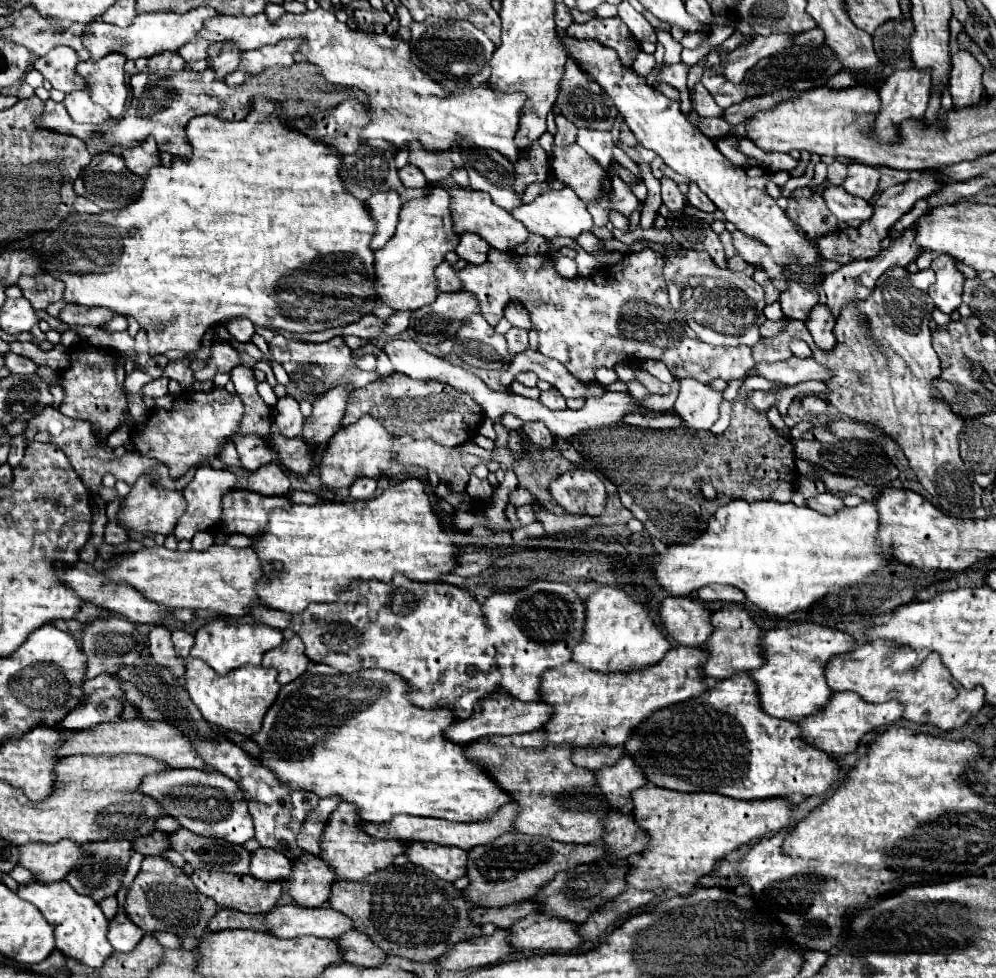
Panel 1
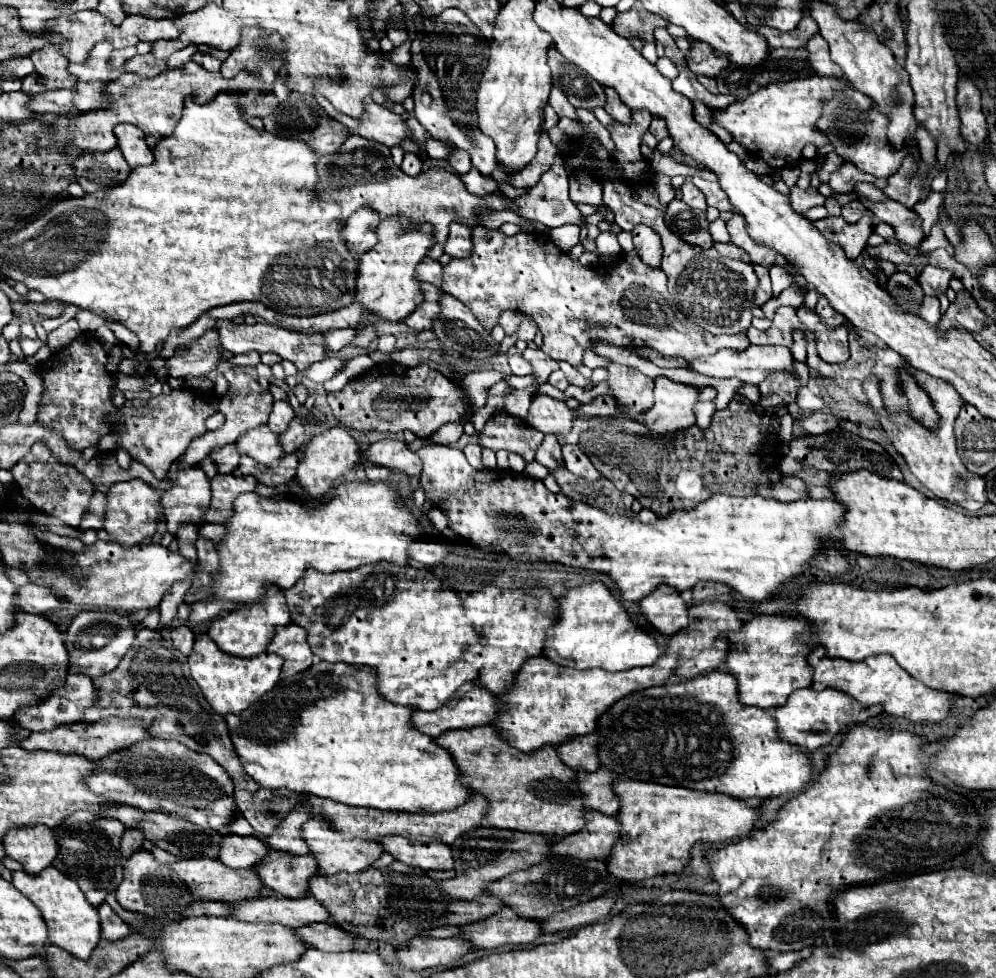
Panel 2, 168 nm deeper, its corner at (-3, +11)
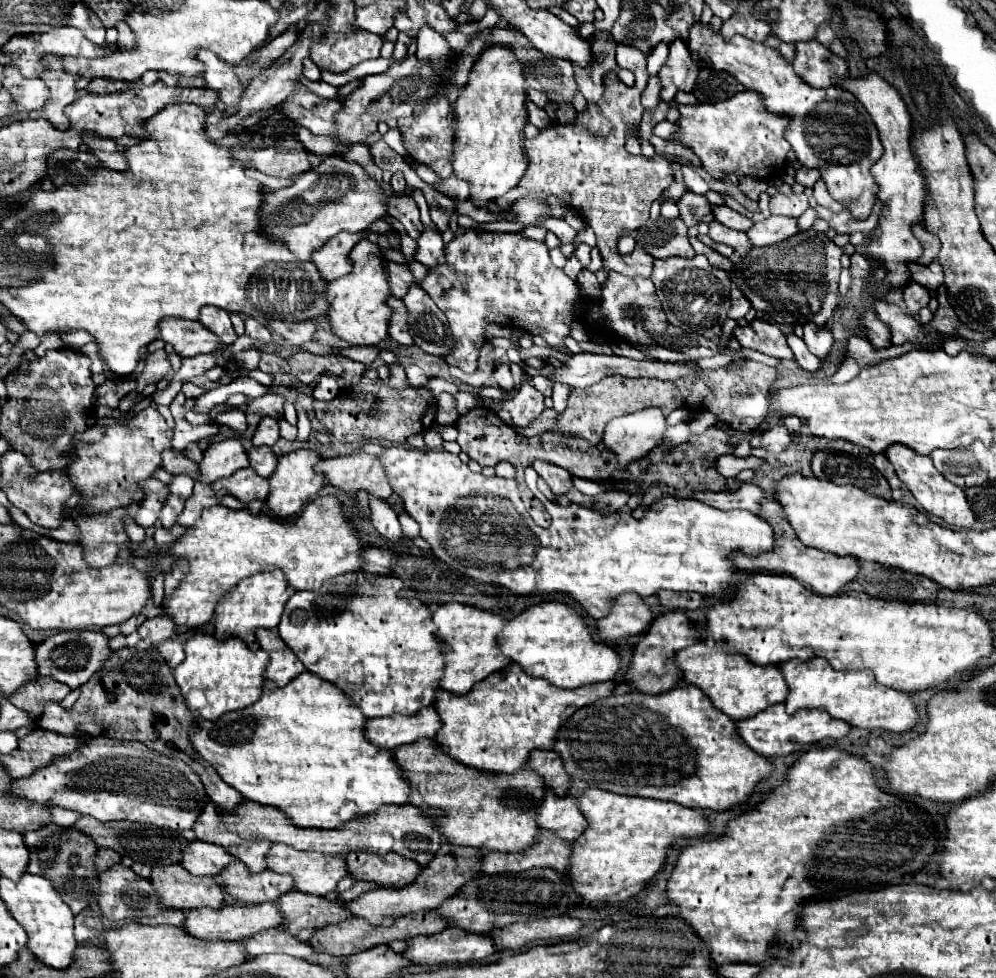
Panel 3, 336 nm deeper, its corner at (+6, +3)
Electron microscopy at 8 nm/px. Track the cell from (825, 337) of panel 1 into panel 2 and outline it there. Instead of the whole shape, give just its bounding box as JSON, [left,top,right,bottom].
[798,309,850,363]

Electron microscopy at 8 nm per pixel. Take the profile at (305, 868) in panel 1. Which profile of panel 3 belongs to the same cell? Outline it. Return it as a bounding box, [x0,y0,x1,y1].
[215,861,295,903]

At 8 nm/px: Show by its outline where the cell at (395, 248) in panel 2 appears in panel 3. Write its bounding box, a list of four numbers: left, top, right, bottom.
[327,239,393,345]

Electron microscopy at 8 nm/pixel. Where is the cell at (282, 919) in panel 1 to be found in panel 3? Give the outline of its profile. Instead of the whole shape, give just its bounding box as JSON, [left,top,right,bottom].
[185,903,283,941]

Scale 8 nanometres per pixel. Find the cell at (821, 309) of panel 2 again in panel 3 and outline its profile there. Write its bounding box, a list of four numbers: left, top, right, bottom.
[803,323,833,357]

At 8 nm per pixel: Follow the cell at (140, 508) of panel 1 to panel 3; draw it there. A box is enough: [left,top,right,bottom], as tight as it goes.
[75,508,129,567]

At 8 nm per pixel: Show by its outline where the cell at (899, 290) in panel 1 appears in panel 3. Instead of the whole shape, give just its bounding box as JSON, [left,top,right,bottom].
[885,443,975,529]

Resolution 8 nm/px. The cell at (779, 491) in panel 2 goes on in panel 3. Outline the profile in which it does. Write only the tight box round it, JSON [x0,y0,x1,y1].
[693,483,765,513]

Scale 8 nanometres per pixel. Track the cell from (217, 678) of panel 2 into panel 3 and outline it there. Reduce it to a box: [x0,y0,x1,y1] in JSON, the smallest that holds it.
[173,635,269,721]

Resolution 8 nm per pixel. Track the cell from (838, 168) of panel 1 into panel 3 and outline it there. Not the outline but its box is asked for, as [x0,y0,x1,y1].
[795,167,819,189]

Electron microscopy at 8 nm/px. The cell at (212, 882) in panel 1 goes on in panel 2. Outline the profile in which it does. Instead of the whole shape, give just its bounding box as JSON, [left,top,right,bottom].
[170,859,262,903]

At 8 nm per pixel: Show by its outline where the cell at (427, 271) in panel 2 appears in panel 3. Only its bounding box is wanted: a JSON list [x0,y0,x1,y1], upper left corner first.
[387,261,417,297]

